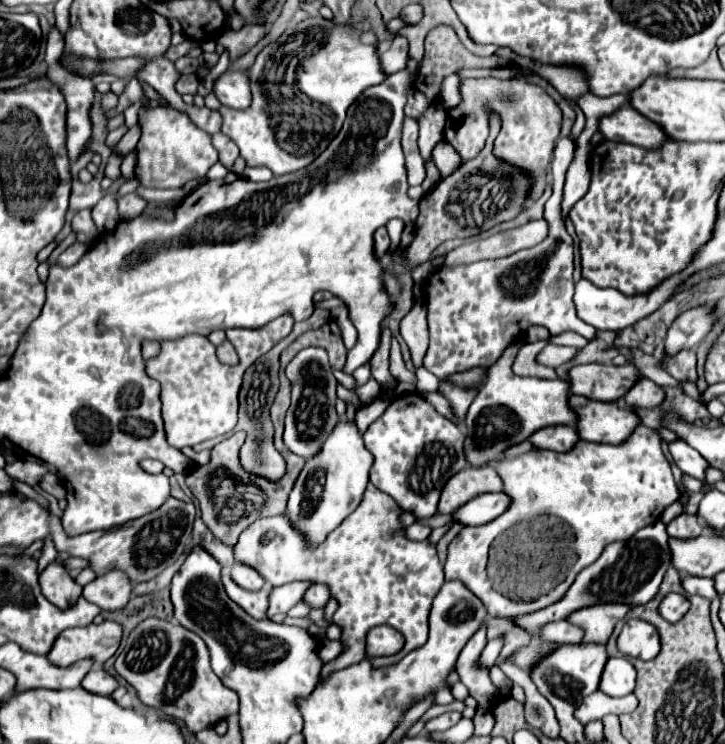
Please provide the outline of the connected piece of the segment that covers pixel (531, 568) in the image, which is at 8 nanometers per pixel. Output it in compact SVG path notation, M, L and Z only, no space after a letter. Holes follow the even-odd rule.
M637 426L629 440L617 446L579 440L569 452L529 450L517 458L493 460L489 466L501 476L501 492L509 496L511 508L507 508L493 522L483 526L465 526L459 532L459 536L449 544L445 580L465 582L465 586L485 604L487 612L499 618L529 614L561 600L575 576L593 564L607 544L615 540L627 540L643 526L657 522L663 510L681 496L673 480L671 466L661 450L661 438L647 426ZM575 504L579 504L577 510L573 508Z

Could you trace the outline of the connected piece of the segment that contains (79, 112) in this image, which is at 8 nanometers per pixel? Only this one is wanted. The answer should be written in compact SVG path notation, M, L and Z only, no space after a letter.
M57 26L51 28L49 36L47 36L47 48L45 48L45 62L47 62L47 74L51 76L53 82L61 84L63 92L65 92L65 98L67 98L67 106L69 106L69 112L67 112L67 148L69 148L69 160L75 162L81 148L85 146L85 142L89 140L91 136L91 118L89 118L89 110L93 106L93 98L95 98L95 82L91 78L81 78L81 76L73 76L69 74L65 68L61 68L59 64L59 54L63 52L63 34L59 32Z

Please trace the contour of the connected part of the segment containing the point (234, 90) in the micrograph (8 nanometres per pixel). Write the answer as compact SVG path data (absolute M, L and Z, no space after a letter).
M229 70L215 82L215 94L221 100L221 104L231 108L247 108L251 104L251 92L249 92L249 80L247 70L231 74Z

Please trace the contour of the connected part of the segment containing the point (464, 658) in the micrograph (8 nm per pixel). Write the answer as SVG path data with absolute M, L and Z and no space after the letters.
M483 624L477 630L477 634L473 634L469 638L469 642L465 644L465 648L461 650L459 660L457 660L457 672L461 676L461 682L467 686L469 696L473 696L477 700L479 708L489 708L499 694L497 688L489 680L489 672L475 668L475 662L487 644L485 632L487 632L487 626Z

